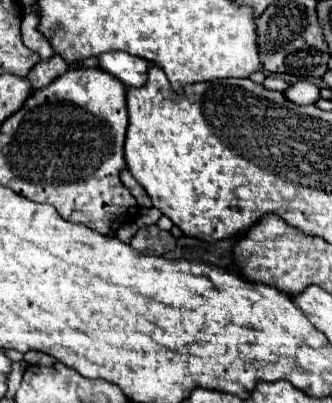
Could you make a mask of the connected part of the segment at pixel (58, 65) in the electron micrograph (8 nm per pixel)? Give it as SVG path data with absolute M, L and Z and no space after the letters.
M53 55L49 59L41 59L27 75L27 79L31 81L33 89L41 89L45 85L49 85L53 79L57 79L63 71L67 71L69 65L63 61L61 55Z

